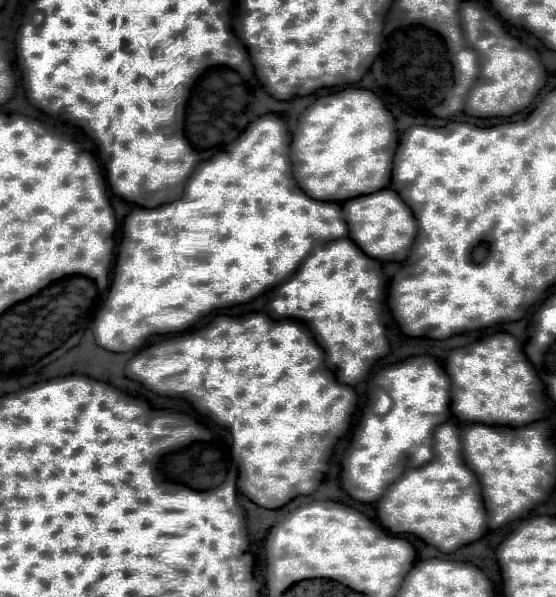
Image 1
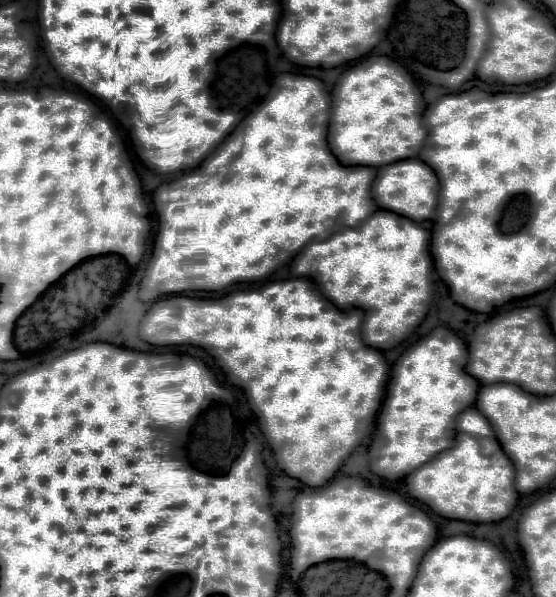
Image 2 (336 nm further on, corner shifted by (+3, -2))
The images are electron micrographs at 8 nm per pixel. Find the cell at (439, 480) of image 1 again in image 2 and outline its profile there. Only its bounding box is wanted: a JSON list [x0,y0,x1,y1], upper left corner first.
[406,407,518,523]

